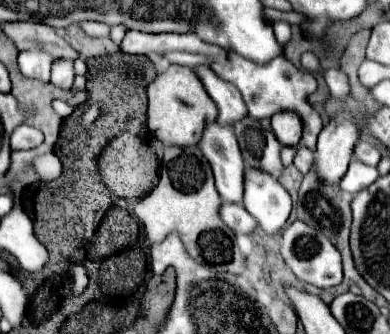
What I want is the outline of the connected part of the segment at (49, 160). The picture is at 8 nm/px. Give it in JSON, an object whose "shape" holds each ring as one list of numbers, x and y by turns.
{"shape":[[46,153,46,155,38,157,36,163,34,163,34,167,36,167,36,173,40,175,40,181,52,181,52,179,58,179,60,173,62,173,60,159,58,159,54,153]]}

